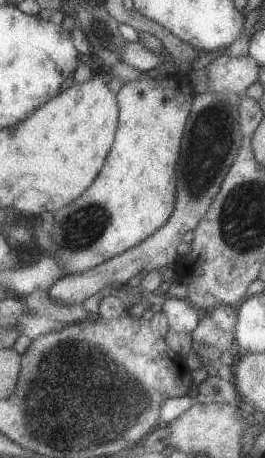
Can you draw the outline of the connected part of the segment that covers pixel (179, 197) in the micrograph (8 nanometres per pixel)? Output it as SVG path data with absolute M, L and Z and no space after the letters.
M207 90L204 94L196 94L192 112L185 123L180 144L180 158L176 160L175 208L163 229L159 229L143 244L93 270L62 277L50 289L50 298L60 304L78 305L96 294L101 295L102 290L114 284L126 288L128 282L140 276L142 272L175 264L178 260L178 244L182 242L185 233L192 231L207 214L241 148L243 135L239 128L238 115L240 97L240 94L231 91L212 93Z

